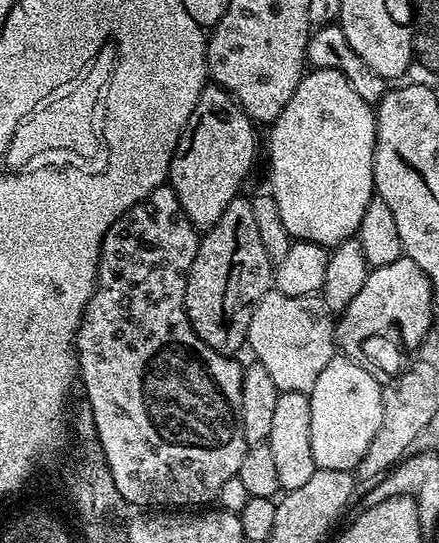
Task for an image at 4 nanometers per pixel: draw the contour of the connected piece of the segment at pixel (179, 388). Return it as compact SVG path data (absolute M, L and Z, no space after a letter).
M169 185L157 187L148 197L144 197L136 205L132 205L108 229L98 254L98 278L88 305L82 310L82 320L74 338L74 350L80 372L80 383L86 386L86 399L91 413L94 415L95 433L103 446L104 457L107 458L108 469L111 470L116 488L130 505L138 509L198 509L210 505L217 500L220 485L224 481L235 478L240 469L240 461L244 461L248 446L242 428L234 425L234 415L230 415L230 407L222 403L222 395L214 391L214 383L206 379L206 371L194 363L194 359L186 359L186 355L214 355L212 349L204 343L192 329L186 316L186 274L198 252L199 232L184 213L176 193Z

